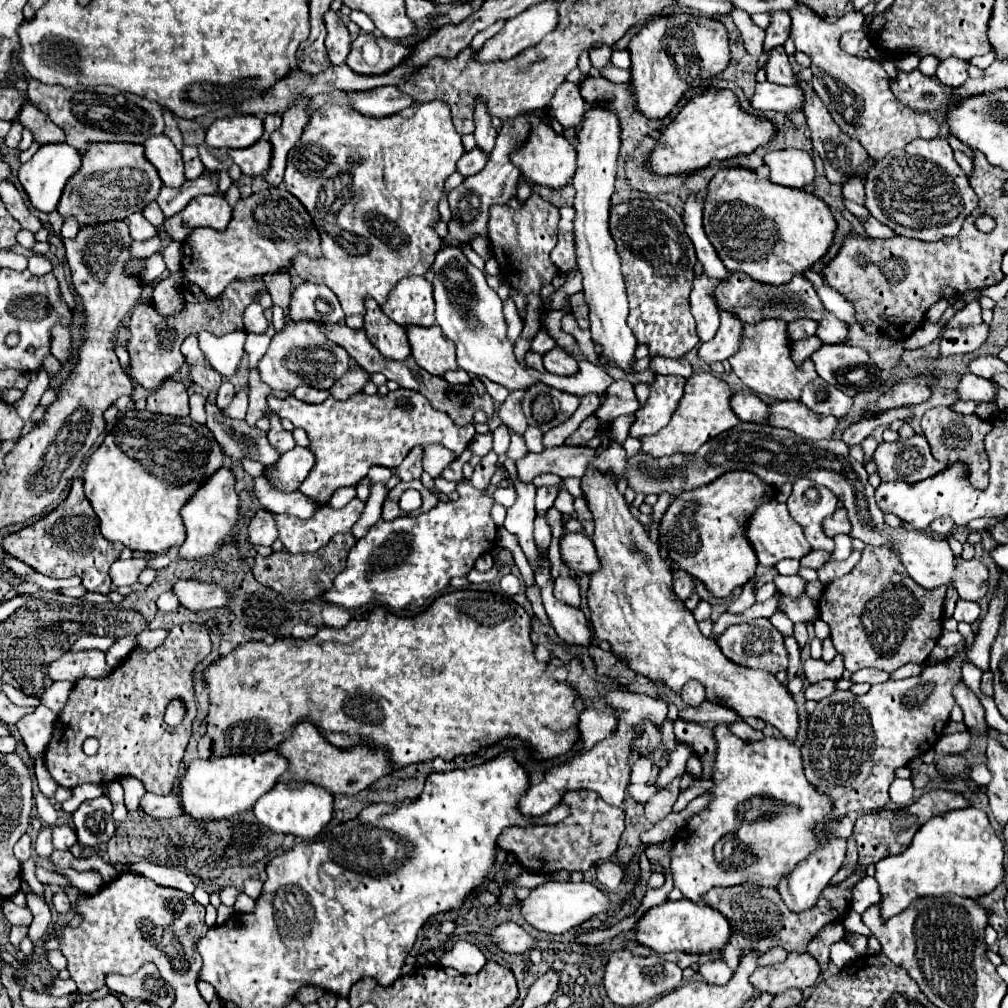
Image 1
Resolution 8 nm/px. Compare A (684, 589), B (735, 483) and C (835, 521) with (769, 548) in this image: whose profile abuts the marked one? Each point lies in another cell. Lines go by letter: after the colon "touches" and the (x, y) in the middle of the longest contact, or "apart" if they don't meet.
A: apart
B: touches (746, 527)
C: apart

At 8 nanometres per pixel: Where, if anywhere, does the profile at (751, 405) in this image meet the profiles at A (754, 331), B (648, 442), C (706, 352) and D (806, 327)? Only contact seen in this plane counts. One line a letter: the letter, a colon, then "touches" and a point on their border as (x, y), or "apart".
A: touches (758, 395)
B: touches (733, 410)
C: apart
D: apart

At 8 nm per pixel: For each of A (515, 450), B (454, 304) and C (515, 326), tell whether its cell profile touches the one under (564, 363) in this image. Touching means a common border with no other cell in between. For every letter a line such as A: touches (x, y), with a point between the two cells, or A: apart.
A: apart
B: touches (564, 375)
C: apart

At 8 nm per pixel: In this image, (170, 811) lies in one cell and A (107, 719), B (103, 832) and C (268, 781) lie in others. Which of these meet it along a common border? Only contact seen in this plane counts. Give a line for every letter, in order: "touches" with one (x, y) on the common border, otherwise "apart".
A: touches (159, 795)
B: apart
C: touches (180, 801)

